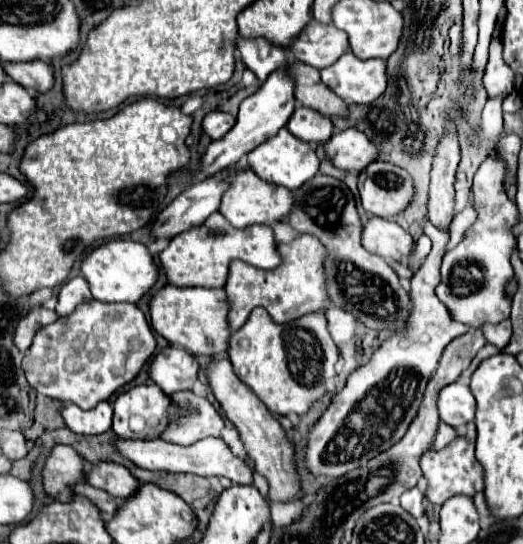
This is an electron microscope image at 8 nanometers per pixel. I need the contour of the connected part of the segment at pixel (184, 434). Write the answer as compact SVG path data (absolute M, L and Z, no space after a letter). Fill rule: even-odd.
M181 391L171 395L171 401L179 407L197 407L199 413L195 417L179 417L175 423L171 423L165 433L161 435L165 441L179 443L179 445L191 445L205 437L219 437L223 425L221 415L215 411L215 407L203 399L193 395L191 391Z

